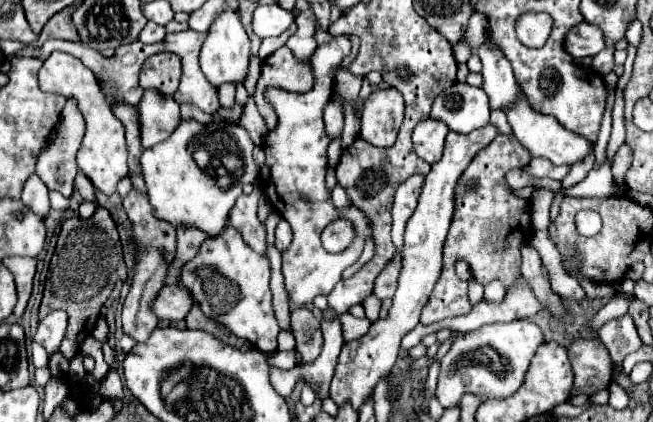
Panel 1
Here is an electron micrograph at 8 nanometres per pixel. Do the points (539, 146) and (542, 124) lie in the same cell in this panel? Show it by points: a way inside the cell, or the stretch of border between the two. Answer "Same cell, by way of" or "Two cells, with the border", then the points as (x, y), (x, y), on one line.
Same cell, by way of (541, 135)

